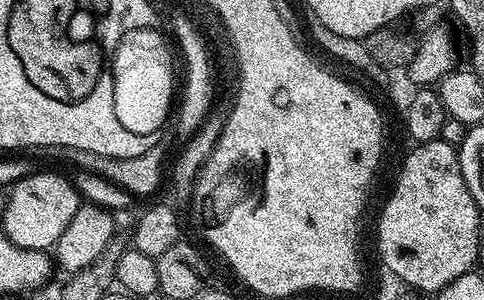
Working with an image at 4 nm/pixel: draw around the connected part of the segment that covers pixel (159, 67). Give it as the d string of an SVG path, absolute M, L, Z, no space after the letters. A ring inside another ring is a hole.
M157 29L130 30L112 51L114 111L122 127L135 134L157 134L169 111L174 91L172 51Z

